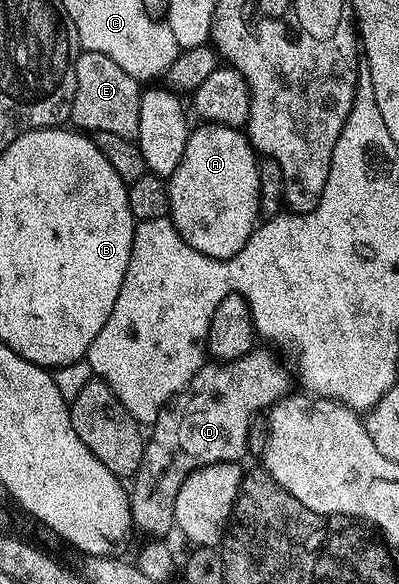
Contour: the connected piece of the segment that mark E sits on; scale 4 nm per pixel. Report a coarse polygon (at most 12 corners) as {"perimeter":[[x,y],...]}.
{"perimeter":[[80,52],[70,124],[139,136],[141,85]]}

